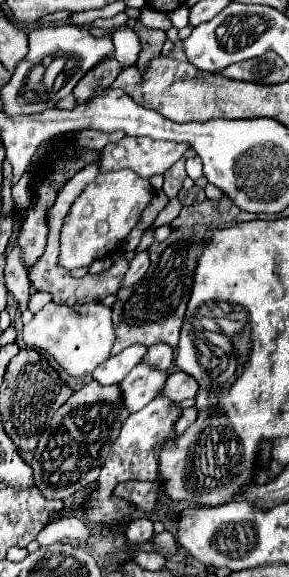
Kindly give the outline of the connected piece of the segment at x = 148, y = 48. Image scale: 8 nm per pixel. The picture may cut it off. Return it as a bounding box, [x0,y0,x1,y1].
[132,21,166,71]

